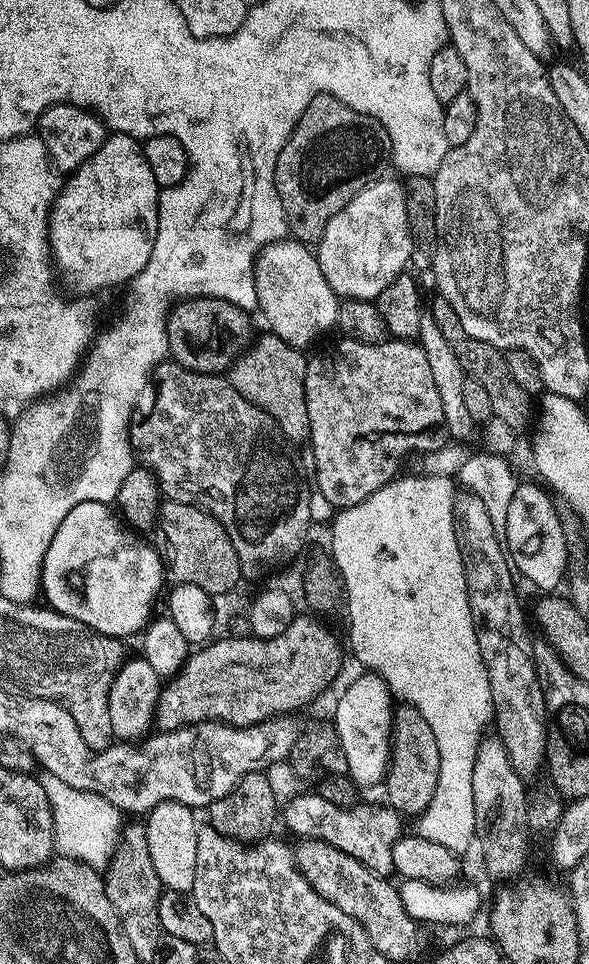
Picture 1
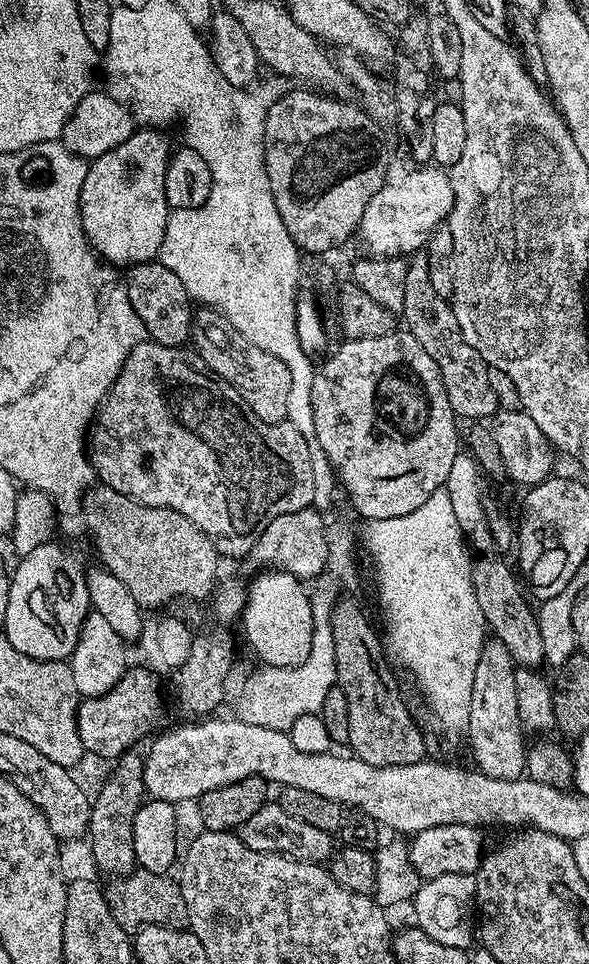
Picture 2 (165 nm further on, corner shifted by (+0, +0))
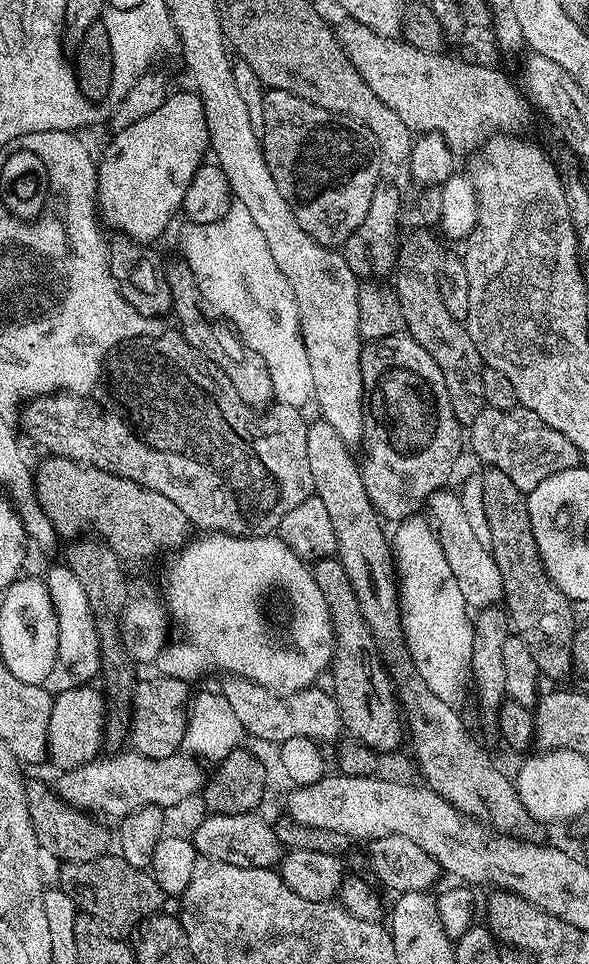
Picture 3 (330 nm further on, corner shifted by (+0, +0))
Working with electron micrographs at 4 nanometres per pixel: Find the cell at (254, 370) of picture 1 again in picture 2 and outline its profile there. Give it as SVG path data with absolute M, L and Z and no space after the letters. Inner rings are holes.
M200 306L194 312L194 327L190 337L200 351L199 359L209 372L220 376L230 386L234 386L242 394L242 398L267 424L283 424L287 421L286 401L290 395L290 370L282 358L274 358L274 354L266 354L250 338L246 338L219 312Z

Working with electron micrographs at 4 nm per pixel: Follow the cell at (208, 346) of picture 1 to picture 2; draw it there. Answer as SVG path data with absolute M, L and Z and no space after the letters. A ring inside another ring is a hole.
M159 262L133 264L127 272L123 277L124 289L134 306L134 314L138 314L146 326L148 339L162 346L184 348L194 327L194 301L186 286L182 286L178 274L166 270L166 266Z

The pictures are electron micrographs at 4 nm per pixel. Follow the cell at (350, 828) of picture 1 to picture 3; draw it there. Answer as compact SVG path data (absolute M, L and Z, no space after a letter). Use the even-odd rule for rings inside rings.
M256 812L246 814L208 814L190 837L197 853L205 861L217 864L233 864L247 868L272 868L282 859L282 845L276 837L276 829Z

